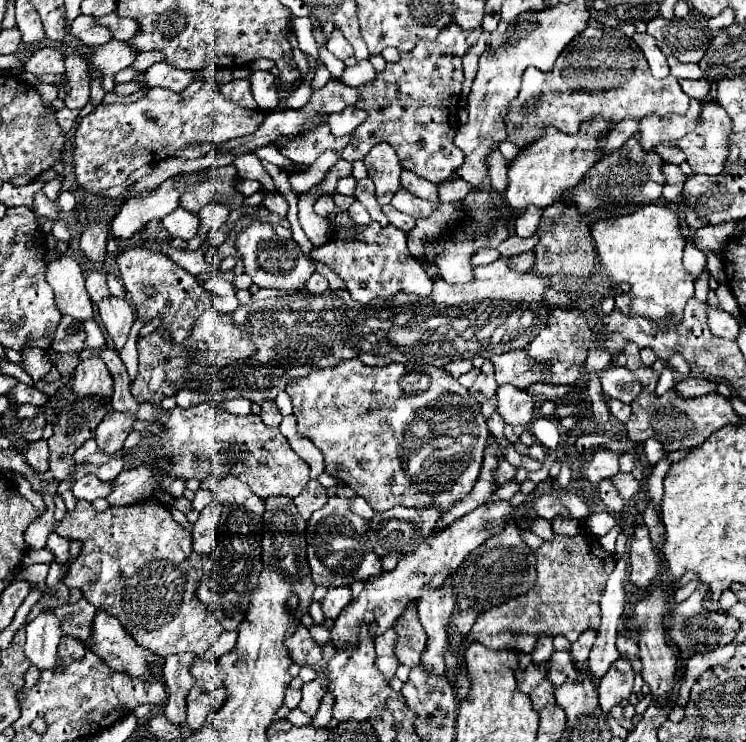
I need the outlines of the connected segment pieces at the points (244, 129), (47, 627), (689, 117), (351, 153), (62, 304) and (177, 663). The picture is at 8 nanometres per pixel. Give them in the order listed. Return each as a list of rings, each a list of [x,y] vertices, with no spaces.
[[[215,80],[193,82],[183,92],[171,92],[163,88],[149,88],[139,100],[131,104],[99,104],[91,114],[83,116],[75,128],[75,150],[73,150],[73,168],[75,178],[81,190],[99,192],[103,188],[123,184],[131,172],[145,164],[157,164],[165,158],[175,156],[177,150],[189,148],[193,144],[223,144],[231,138],[247,136],[259,128],[263,122],[263,110],[247,110],[219,94],[219,84]]]
[[[47,610],[39,612],[39,616],[25,626],[25,632],[25,656],[31,660],[31,664],[35,664],[39,670],[53,668],[57,660],[57,646],[63,636],[59,618]]]
[[[671,114],[667,118],[647,116],[647,118],[639,120],[639,128],[637,128],[635,136],[637,136],[637,142],[641,144],[643,152],[649,152],[657,144],[677,142],[679,138],[683,138],[685,134],[695,130],[697,122],[699,120],[693,114],[685,114],[685,116]]]
[[[451,22],[435,42],[421,40],[411,52],[401,54],[397,64],[387,64],[371,84],[361,86],[357,108],[369,110],[367,120],[355,128],[341,158],[349,162],[363,160],[375,144],[387,142],[395,148],[403,168],[413,170],[435,184],[447,180],[447,176],[463,164],[463,152],[453,142],[459,128],[457,110],[465,80],[463,54],[479,40],[479,34],[481,30],[465,32]]]
[[[59,256],[47,264],[47,282],[55,292],[61,314],[69,314],[79,322],[93,320],[93,304],[85,290],[85,274],[71,256]]]
[[[171,654],[163,662],[161,678],[167,688],[167,704],[165,704],[165,716],[173,724],[185,722],[185,710],[187,710],[187,694],[195,680],[189,676],[189,668],[195,660],[195,654]]]

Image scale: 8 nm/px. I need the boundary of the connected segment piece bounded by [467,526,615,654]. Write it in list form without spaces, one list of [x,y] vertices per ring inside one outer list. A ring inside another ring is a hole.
[[[581,526],[581,532],[575,536],[553,534],[553,540],[543,542],[535,554],[535,588],[531,588],[527,596],[515,596],[515,600],[507,600],[505,604],[481,614],[467,640],[479,640],[487,648],[517,648],[525,654],[533,654],[537,640],[543,636],[565,636],[567,640],[577,640],[587,628],[599,628],[599,600],[605,582],[615,568],[615,558],[603,550],[599,538]]]

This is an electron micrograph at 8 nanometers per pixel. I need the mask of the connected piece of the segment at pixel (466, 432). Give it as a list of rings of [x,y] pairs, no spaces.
[[[353,358],[353,360],[343,360],[339,362],[335,368],[327,368],[327,370],[313,370],[309,376],[293,380],[287,384],[287,394],[293,400],[293,414],[297,418],[297,430],[301,436],[309,438],[325,456],[325,474],[333,476],[339,484],[349,486],[351,490],[355,490],[355,494],[361,494],[365,500],[369,500],[373,510],[389,510],[395,504],[401,506],[411,506],[411,508],[439,508],[439,512],[447,512],[447,508],[451,508],[451,504],[455,504],[455,500],[463,500],[463,496],[469,494],[469,490],[475,486],[475,480],[479,478],[481,472],[481,462],[483,462],[483,450],[487,446],[487,422],[481,416],[479,404],[477,400],[469,394],[469,390],[465,386],[461,386],[451,374],[447,374],[443,368],[435,368],[435,366],[427,366],[427,364],[389,364],[389,366],[367,366],[361,360]]]

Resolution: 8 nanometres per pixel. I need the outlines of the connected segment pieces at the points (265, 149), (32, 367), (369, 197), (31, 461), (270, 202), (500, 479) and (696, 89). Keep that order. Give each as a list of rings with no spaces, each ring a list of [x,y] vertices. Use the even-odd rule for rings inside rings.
[[[269,144],[269,146],[261,146],[261,148],[255,148],[255,150],[251,150],[249,154],[255,154],[259,160],[267,160],[267,162],[279,166],[279,168],[287,168],[287,166],[293,164],[291,160],[283,158],[283,154],[279,152],[279,148],[273,146],[273,144]]]
[[[23,348],[21,352],[21,360],[23,360],[23,368],[25,372],[39,382],[39,378],[43,378],[49,372],[49,360],[45,356],[45,350],[41,348]],[[43,374],[43,376],[41,376]]]
[[[363,178],[363,180],[357,180],[357,188],[355,188],[355,198],[367,208],[367,212],[371,214],[373,220],[377,220],[381,226],[387,226],[389,220],[387,216],[383,214],[381,206],[377,204],[375,200],[375,186],[373,186],[373,180],[371,178]]]
[[[37,440],[37,442],[31,442],[27,446],[27,452],[25,452],[25,462],[35,470],[35,472],[47,472],[49,470],[49,450],[47,450],[47,442],[45,440]]]
[[[267,194],[265,196],[265,200],[263,200],[263,204],[261,204],[263,208],[267,208],[269,212],[273,212],[273,214],[277,214],[279,218],[285,218],[287,216],[287,202],[285,202],[285,198],[281,196],[281,194]]]
[[[505,458],[499,460],[499,468],[495,470],[495,488],[501,488],[503,484],[511,482],[517,474],[517,468],[513,468]]]
[[[699,78],[699,80],[681,80],[681,88],[689,94],[689,98],[695,98],[699,102],[707,100],[711,82],[707,78]]]

